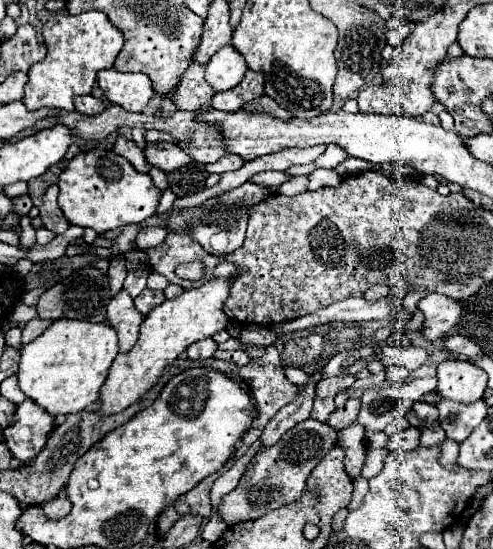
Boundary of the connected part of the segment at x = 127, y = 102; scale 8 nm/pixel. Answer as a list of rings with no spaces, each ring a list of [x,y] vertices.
[[[116,69],[100,71],[96,77],[102,93],[126,111],[142,111],[154,95],[152,81],[144,73],[120,73]]]

